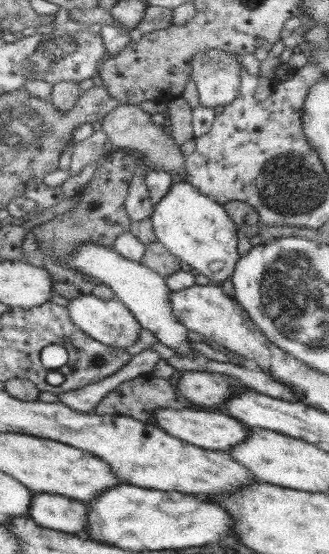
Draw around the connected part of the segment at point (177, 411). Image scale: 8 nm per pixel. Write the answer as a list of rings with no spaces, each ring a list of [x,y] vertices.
[[[172,405],[167,408],[154,410],[155,422],[161,430],[169,433],[177,440],[185,440],[197,448],[214,451],[229,451],[248,437],[249,427],[241,424],[237,419],[227,414],[212,412],[210,410],[194,410],[182,405]]]

